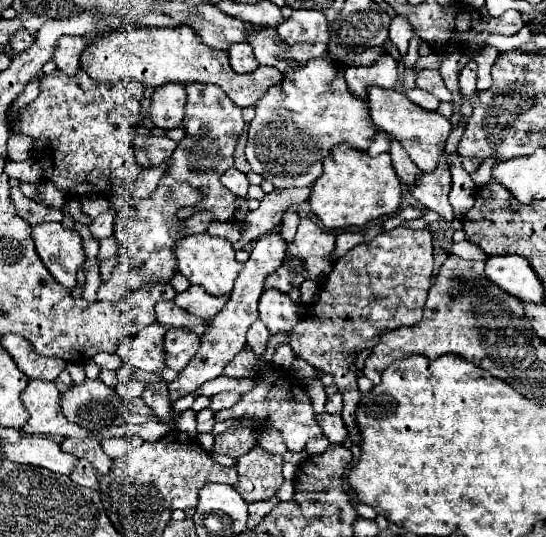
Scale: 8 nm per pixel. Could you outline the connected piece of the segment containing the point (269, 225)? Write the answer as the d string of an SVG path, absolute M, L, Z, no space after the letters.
M289 188L289 190L275 190L271 194L265 194L265 198L261 200L257 210L247 212L245 216L245 232L241 236L241 240L237 244L233 244L235 250L245 248L247 242L263 238L267 232L271 232L273 228L277 228L283 220L283 214L291 208L291 206L301 206L303 202L309 200L309 192L311 188Z

